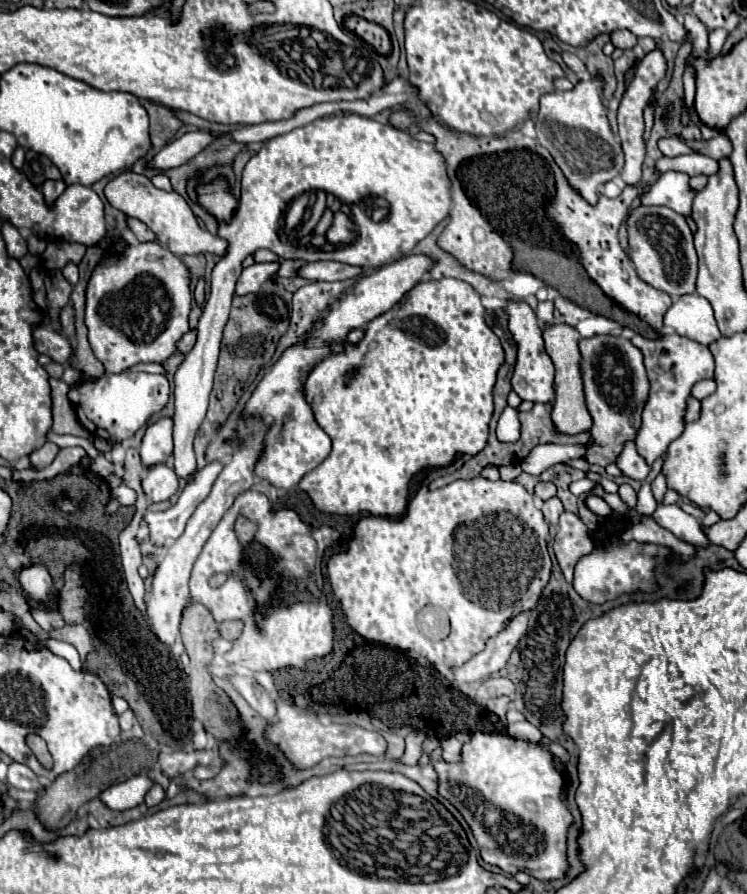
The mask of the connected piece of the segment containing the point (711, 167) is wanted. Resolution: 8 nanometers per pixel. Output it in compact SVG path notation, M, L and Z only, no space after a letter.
M676 156L676 158L658 160L656 168L660 172L678 170L678 172L686 172L690 176L696 176L696 174L712 176L712 174L716 174L716 170L720 170L720 164L718 164L718 160L714 160L710 156Z

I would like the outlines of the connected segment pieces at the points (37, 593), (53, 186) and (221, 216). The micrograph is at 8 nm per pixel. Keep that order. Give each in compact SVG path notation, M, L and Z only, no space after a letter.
M44 564L24 566L18 572L18 582L20 582L20 594L24 598L32 598L46 606L54 606L54 600L56 600L54 582Z
M56 180L56 182L44 182L42 186L42 194L46 198L46 202L52 202L56 200L62 192L66 190L66 182L64 180Z
M224 182L200 186L198 194L200 206L204 206L212 216L216 216L218 220L230 220L232 212L236 210L236 198L230 192L226 192Z

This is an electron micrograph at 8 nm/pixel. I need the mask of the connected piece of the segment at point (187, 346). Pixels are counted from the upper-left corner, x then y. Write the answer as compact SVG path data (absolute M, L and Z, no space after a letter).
M194 328L194 330L188 330L188 332L180 338L180 342L178 342L178 352L190 352L192 346L194 346L194 342L196 342L196 328Z

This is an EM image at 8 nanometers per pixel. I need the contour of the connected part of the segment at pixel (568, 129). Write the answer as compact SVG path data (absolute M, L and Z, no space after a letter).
M594 74L588 80L580 80L570 92L544 94L544 98L540 98L540 112L536 122L538 142L550 150L568 182L590 204L596 204L600 186L618 176L624 166L622 148L614 140L606 118L606 106L602 104L604 84L604 76Z

